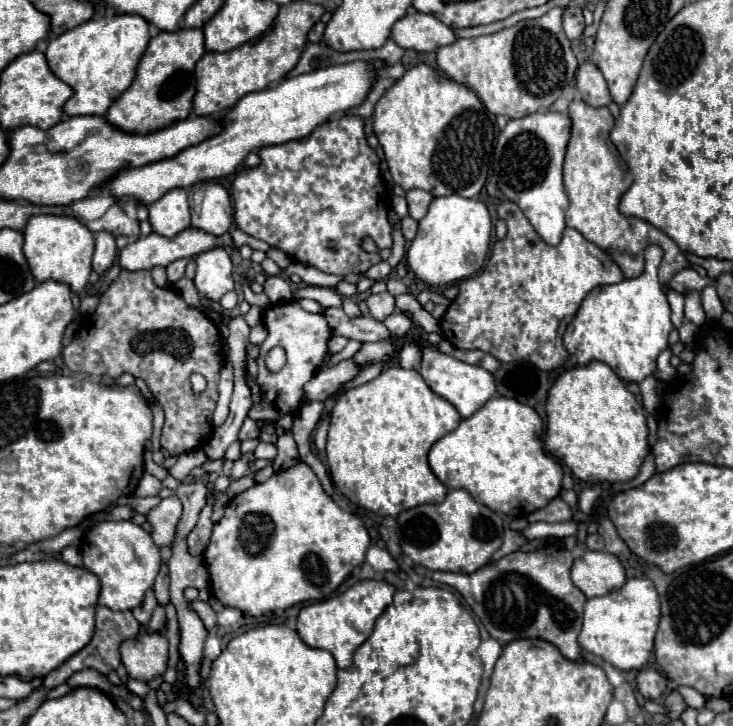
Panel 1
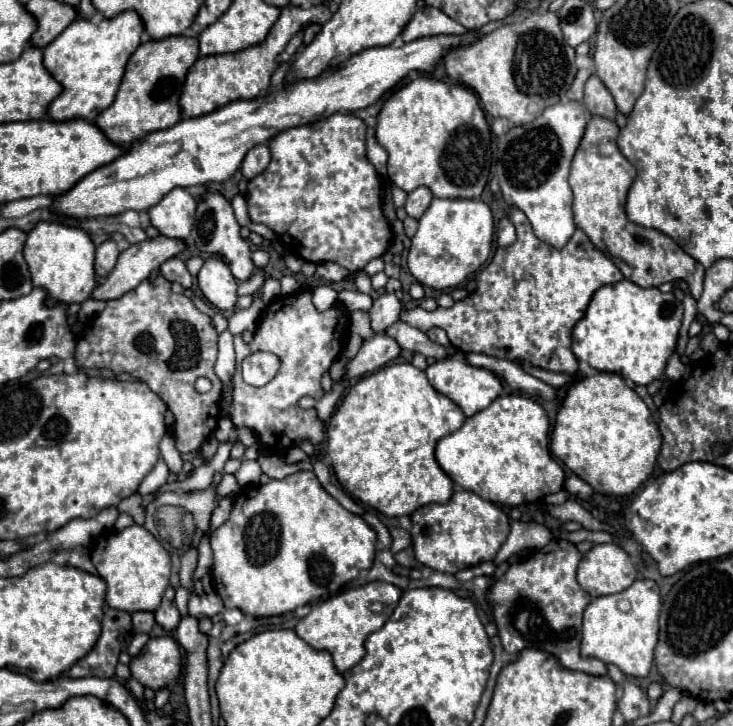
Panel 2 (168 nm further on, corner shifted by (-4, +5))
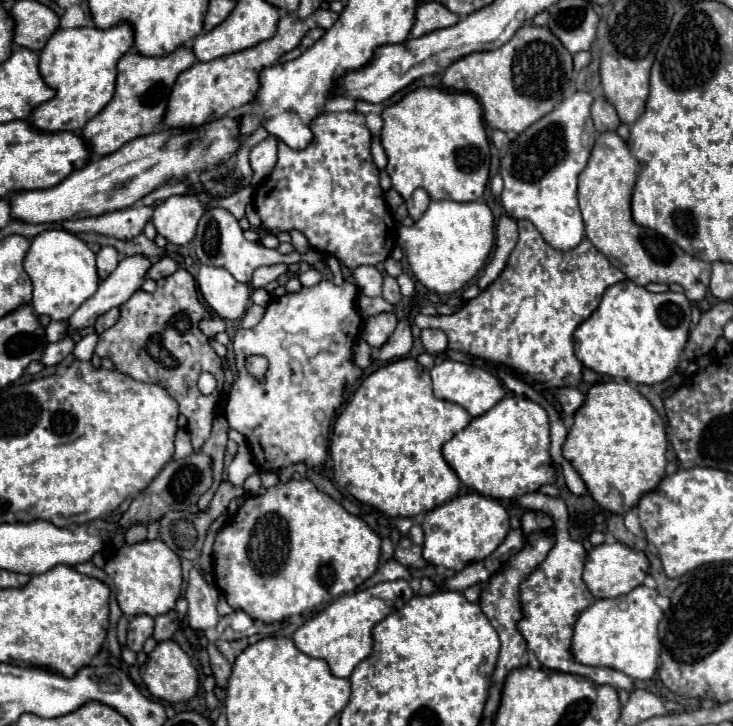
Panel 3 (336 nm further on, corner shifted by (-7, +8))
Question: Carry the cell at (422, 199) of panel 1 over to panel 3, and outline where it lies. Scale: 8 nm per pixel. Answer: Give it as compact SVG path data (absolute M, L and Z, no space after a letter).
M417 188L417 190L413 192L413 196L405 202L405 204L407 204L407 210L409 210L409 216L411 216L413 220L419 220L419 216L423 216L423 212L427 210L429 202L431 202L429 194L427 194L423 188Z

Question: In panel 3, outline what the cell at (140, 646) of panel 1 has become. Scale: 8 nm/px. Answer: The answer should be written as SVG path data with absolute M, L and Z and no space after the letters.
M165 640L147 656L143 682L149 692L167 702L183 702L197 694L199 674L175 640Z

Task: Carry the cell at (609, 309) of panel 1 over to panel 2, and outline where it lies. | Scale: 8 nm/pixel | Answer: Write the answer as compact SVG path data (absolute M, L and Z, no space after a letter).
M628 279L604 285L594 293L584 319L572 331L572 351L598 371L618 373L634 385L650 385L664 377L666 361L676 351L682 313L682 303L674 293L644 289Z

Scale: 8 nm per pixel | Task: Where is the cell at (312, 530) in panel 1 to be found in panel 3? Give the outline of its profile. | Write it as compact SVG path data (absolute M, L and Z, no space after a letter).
M307 478L267 488L263 494L251 494L231 516L213 544L213 578L229 606L247 612L253 620L277 622L293 614L303 614L317 604L327 604L339 594L361 586L379 566L381 536L359 516L349 514L337 500L317 490Z

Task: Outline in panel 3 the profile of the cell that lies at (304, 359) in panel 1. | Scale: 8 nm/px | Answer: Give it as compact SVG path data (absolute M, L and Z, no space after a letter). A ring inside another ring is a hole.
M321 280L311 288L301 288L299 292L273 298L265 308L265 316L255 328L237 330L233 338L233 348L239 378L231 386L225 416L229 426L247 438L249 450L261 470L277 472L295 462L305 462L307 468L315 468L325 462L331 422L337 414L335 410L345 398L345 386L353 386L361 376L361 368L357 368L351 360L351 348L359 338L361 328L361 316L357 312L355 298L355 284L343 282L341 286L335 286L329 280ZM251 354L261 354L269 358L265 382L259 382L247 374L245 358Z

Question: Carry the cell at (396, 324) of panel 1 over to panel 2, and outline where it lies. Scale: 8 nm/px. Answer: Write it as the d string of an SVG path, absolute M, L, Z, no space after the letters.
M510 207L508 213L510 221L516 227L516 243L506 247L506 249L498 249L490 261L490 265L486 269L482 269L478 273L478 287L476 293L468 295L466 299L454 303L450 309L436 309L436 311L426 311L422 307L412 309L412 311L404 311L400 315L400 319L420 331L428 331L432 327L440 327L448 333L450 343L468 353L486 353L492 357L502 357L514 363L522 363L528 361L532 363L532 367L540 367L546 371L556 371L556 373L576 373L578 371L578 359L574 357L570 343L572 343L572 329L574 325L584 317L584 311L594 295L596 289L600 289L602 285L610 285L610 283L618 283L624 277L618 275L618 267L598 249L594 249L594 245L590 243L590 239L584 235L584 231L576 231L572 235L572 239L568 241L566 247L556 249L548 244L543 244L534 233L532 227L526 219L526 215L516 209Z

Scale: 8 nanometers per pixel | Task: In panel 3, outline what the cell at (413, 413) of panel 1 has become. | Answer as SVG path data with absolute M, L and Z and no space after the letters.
M399 358L369 374L333 424L329 455L333 462L333 476L337 486L363 504L377 508L387 516L425 514L439 504L455 498L459 492L459 478L441 456L441 446L471 422L471 416L453 402L433 396L431 376L417 360Z

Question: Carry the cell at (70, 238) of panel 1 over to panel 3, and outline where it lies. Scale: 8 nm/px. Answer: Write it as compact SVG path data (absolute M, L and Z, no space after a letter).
M49 228L37 234L25 256L25 270L33 282L33 308L39 316L51 316L53 320L69 318L87 298L91 298L99 286L95 268L95 254L75 234L63 228Z

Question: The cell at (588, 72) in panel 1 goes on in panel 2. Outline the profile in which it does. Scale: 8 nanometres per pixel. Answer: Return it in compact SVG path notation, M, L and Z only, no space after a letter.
M592 75L586 83L584 105L586 105L590 115L604 117L604 119L614 119L614 115L618 113L610 91L604 87L604 83L596 75Z

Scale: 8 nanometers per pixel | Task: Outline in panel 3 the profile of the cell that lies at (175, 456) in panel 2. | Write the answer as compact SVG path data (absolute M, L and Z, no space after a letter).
M179 428L177 430L177 436L175 436L175 454L173 458L175 460L183 460L185 456L189 456L193 452L193 446L191 446L191 440L189 440L189 434L185 428Z

